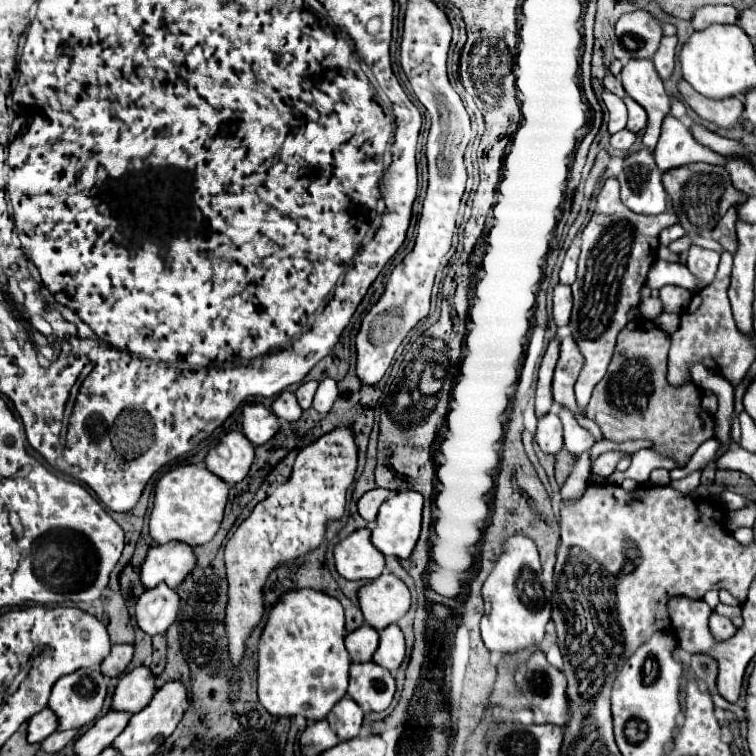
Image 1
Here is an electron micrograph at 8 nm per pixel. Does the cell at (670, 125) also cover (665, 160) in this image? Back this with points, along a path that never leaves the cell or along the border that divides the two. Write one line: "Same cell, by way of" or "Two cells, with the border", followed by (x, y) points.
Same cell, by way of (669, 143)

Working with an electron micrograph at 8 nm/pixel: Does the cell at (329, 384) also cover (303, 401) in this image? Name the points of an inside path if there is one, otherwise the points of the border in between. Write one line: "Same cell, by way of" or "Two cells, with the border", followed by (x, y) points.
Two cells, with the border (311, 408), (312, 401), (314, 400), (314, 395), (316, 394), (319, 382)

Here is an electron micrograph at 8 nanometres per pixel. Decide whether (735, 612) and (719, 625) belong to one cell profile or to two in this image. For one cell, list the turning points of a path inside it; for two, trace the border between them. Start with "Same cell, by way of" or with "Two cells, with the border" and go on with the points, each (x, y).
Two cells, with the border (715, 611), (719, 614), (725, 615), (726, 617), (728, 617), (728, 619), (731, 619), (732, 623), (734, 623), (734, 625), (738, 628)

